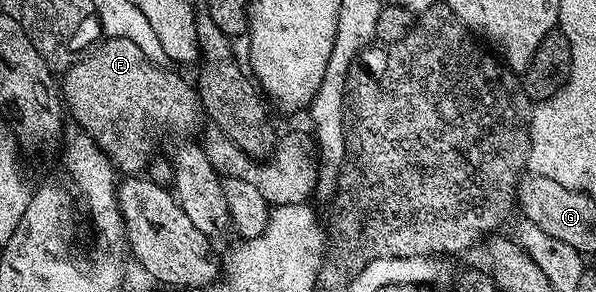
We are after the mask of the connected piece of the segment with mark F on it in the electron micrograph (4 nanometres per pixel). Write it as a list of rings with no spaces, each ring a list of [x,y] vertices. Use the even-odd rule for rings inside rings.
[[[112,36],[96,44],[90,54],[84,55],[62,73],[61,99],[70,119],[72,116],[83,127],[80,129],[94,138],[99,149],[110,158],[120,173],[139,174],[146,169],[153,157],[152,128],[163,127],[167,132],[191,132],[205,120],[196,89],[190,83],[187,85],[185,77],[163,67],[167,66],[150,60],[145,50],[137,47],[137,42]]]

